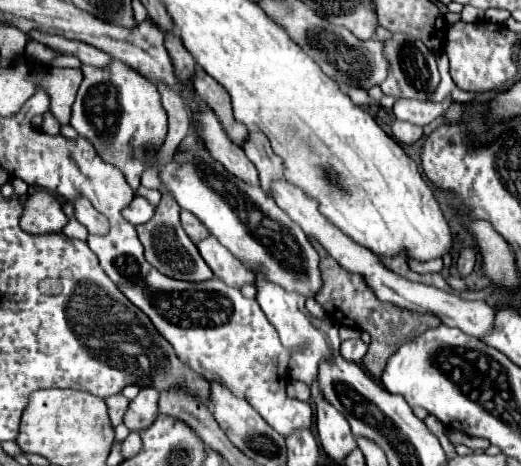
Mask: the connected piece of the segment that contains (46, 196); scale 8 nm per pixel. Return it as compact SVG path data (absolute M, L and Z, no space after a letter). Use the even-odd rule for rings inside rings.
M37 190L25 200L25 210L21 216L21 228L27 234L43 236L61 232L67 226L69 218L61 210L61 202L57 196L47 190Z

